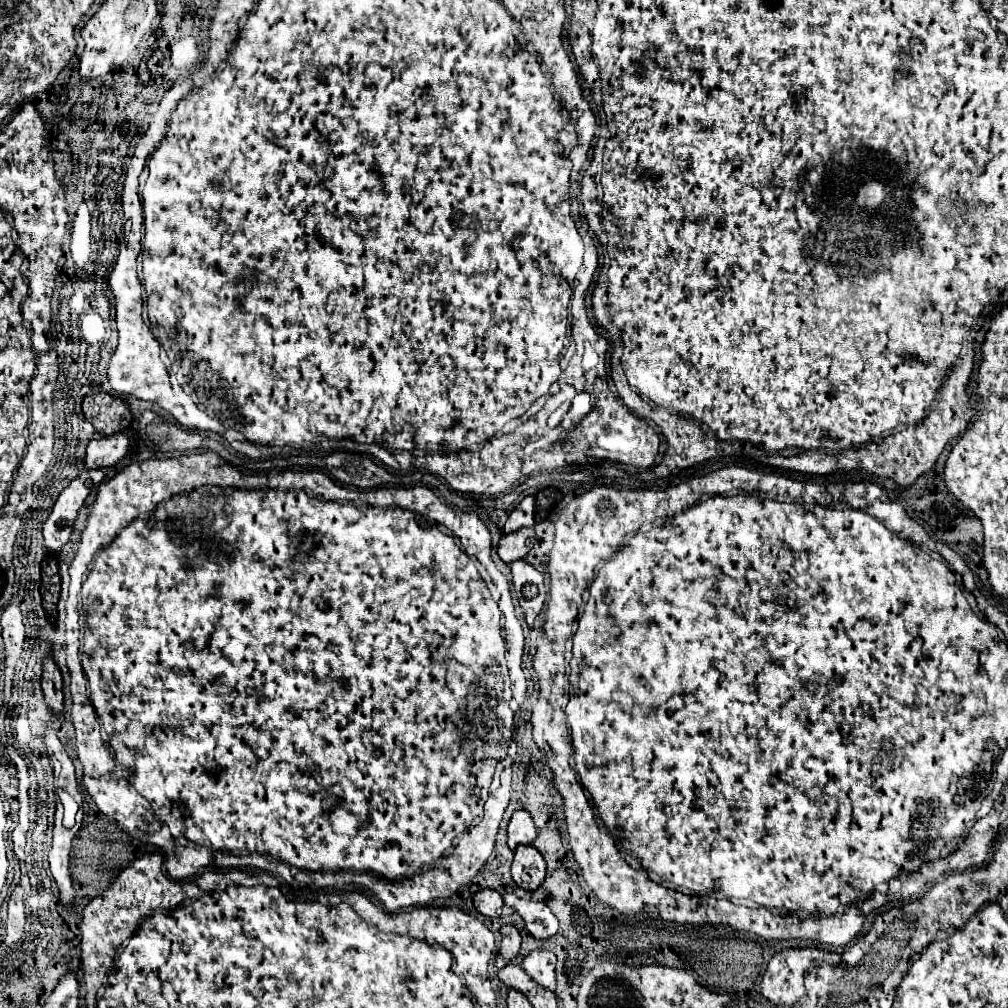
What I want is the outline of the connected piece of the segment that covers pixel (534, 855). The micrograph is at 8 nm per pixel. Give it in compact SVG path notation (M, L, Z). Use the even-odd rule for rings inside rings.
M519 844L511 866L513 882L523 890L537 890L545 880L545 860L533 846Z

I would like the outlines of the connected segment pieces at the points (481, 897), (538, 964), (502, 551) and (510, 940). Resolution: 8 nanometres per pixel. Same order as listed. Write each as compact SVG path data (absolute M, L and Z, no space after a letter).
M479 890L473 896L473 904L477 908L477 912L481 912L487 918L499 918L501 916L501 908L503 908L503 898L499 892L495 890Z
M533 950L529 952L521 966L523 970L543 988L555 990L555 954L547 950Z
M523 528L517 530L515 534L505 534L499 540L497 554L505 564L511 564L515 560L521 560L529 550L531 550L531 540L533 540L533 528Z
M505 924L501 928L501 948L499 948L499 954L495 958L495 966L497 968L505 968L509 962L513 962L519 954L519 948L521 948L521 934L515 926L511 924Z

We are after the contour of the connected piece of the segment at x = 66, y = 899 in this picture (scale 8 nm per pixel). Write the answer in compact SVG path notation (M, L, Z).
M57 796L57 812L55 812L55 828L53 828L53 846L49 852L49 868L57 882L61 904L67 910L71 910L73 898L75 898L75 890L71 886L71 876L69 876L69 852L71 852L71 840L75 838L77 830L79 830L79 824L75 824L73 828L63 826L63 806Z

